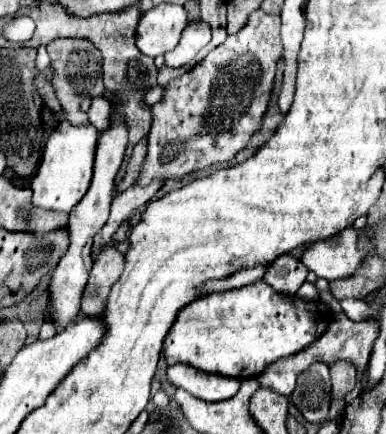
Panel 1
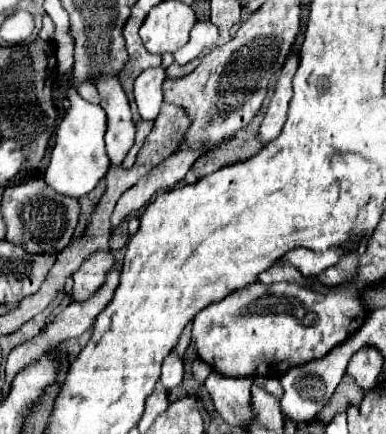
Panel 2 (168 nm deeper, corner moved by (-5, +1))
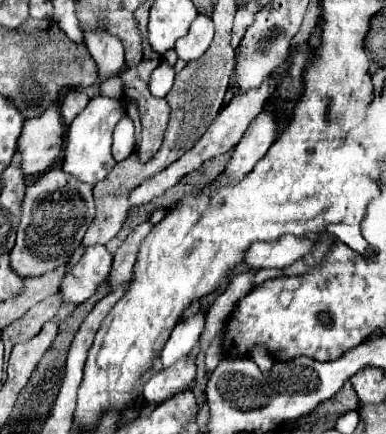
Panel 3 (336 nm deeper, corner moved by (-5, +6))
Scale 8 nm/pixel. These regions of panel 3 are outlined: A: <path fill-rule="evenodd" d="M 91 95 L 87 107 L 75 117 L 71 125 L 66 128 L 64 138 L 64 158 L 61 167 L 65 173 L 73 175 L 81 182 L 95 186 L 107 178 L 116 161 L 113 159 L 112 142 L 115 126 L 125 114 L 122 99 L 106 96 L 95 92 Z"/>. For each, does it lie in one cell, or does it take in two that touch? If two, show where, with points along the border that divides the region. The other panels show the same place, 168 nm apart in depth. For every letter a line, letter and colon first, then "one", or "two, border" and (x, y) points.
A: one

